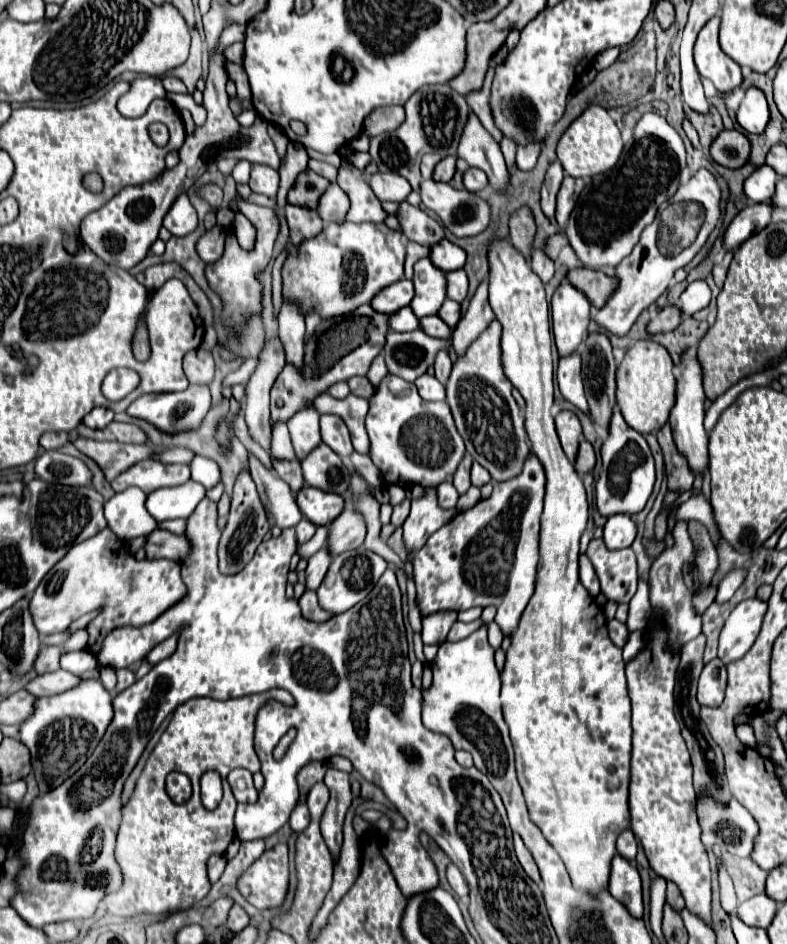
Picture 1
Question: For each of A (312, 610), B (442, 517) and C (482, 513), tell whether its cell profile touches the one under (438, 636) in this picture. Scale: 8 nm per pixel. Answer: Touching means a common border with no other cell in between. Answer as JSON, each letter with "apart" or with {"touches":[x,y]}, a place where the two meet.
{"A":"apart","B":"apart","C":{"touches":[440,611]}}

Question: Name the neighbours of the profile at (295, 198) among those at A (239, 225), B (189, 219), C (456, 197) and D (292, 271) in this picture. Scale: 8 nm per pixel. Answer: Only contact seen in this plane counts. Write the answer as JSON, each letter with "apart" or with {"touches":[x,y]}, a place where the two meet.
{"A":"apart","B":"apart","C":"apart","D":"apart"}

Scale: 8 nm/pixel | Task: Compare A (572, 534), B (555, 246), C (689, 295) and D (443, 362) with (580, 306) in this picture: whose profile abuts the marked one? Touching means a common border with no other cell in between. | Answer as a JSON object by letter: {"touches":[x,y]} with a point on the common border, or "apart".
{"A":{"touches":[550,320]},"B":"apart","C":"apart","D":"apart"}

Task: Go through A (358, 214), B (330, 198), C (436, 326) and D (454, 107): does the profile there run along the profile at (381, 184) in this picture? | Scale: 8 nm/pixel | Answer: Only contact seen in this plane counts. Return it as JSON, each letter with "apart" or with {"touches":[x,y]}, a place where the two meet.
{"A":{"touches":[372,190]},"B":"apart","C":"apart","D":{"touches":[399,175]}}

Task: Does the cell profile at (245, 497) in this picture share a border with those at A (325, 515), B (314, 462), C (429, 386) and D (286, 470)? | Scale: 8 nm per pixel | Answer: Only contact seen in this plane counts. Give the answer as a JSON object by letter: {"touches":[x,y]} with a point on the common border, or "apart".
{"A":"apart","B":"apart","C":"apart","D":"apart"}

